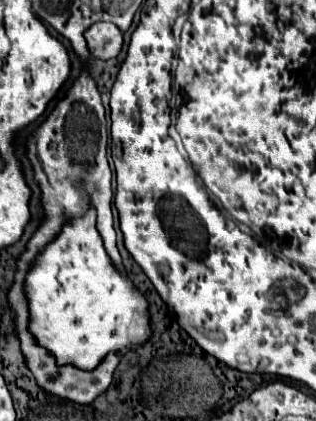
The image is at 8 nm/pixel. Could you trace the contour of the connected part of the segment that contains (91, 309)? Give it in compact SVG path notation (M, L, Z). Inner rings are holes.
M93 209L83 217L63 225L59 237L45 247L43 255L37 257L35 267L27 273L25 291L31 309L31 333L57 357L59 363L71 363L81 369L95 369L109 351L125 353L127 349L145 343L151 335L147 301L129 279L113 269L111 259L103 247L103 239L95 229Z

